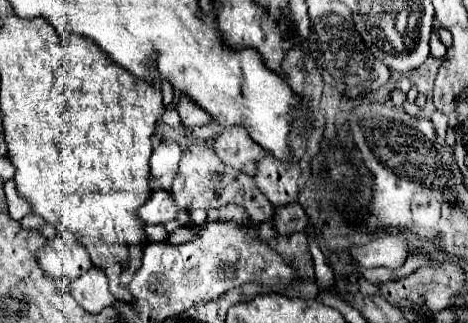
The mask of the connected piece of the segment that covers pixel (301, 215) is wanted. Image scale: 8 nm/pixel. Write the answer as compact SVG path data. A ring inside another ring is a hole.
M298 203L282 207L274 215L274 229L278 231L278 235L290 235L296 231L304 231L306 223L308 223L308 215Z

